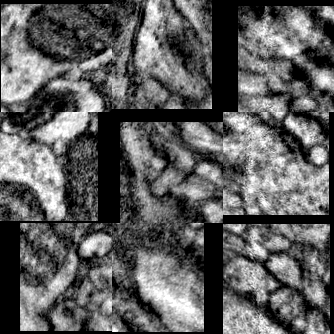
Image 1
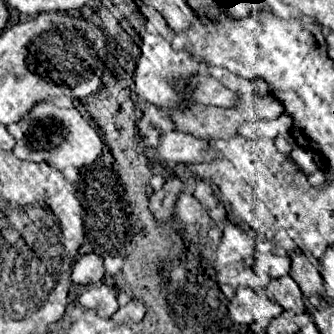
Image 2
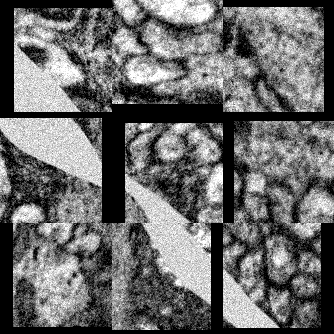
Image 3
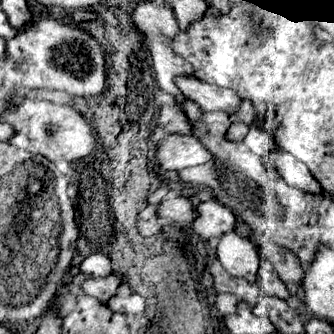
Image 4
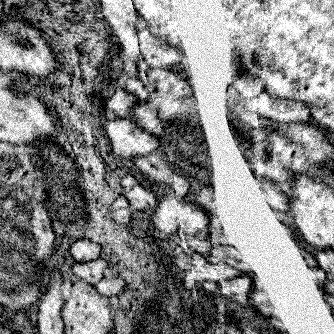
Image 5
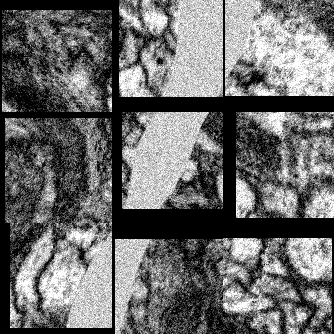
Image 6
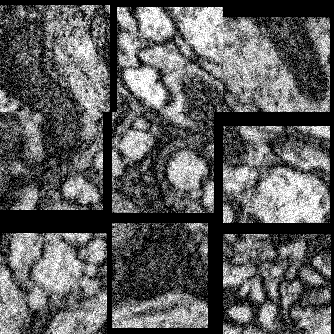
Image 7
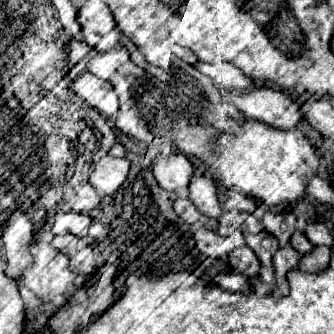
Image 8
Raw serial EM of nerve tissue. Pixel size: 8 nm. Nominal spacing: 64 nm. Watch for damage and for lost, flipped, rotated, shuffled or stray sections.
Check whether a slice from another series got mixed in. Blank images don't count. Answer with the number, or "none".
none

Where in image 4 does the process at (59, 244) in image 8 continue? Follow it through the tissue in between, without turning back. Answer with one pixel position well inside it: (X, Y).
(103, 288)

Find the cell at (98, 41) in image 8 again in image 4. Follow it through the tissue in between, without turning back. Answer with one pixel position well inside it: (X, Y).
(209, 97)

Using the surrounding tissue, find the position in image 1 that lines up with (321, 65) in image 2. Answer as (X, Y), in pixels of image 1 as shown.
(333, 50)

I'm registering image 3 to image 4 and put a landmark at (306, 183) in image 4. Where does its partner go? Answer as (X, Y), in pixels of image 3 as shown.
(271, 106)

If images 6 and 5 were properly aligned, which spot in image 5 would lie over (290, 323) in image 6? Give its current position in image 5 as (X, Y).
(259, 291)

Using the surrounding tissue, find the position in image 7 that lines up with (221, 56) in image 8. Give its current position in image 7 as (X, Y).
(247, 92)

